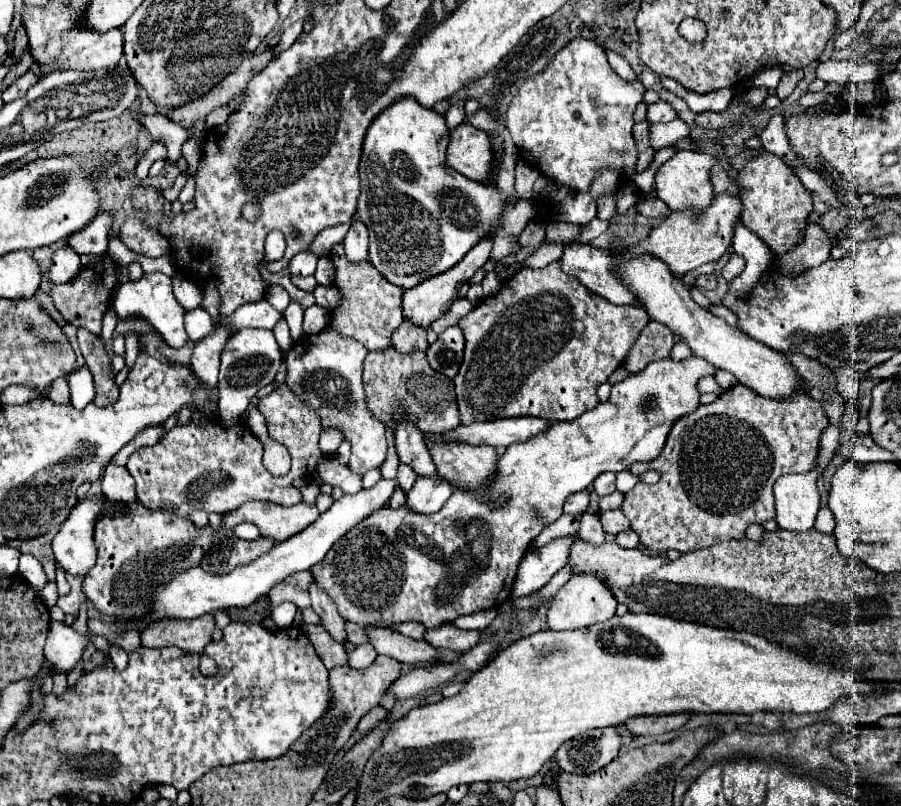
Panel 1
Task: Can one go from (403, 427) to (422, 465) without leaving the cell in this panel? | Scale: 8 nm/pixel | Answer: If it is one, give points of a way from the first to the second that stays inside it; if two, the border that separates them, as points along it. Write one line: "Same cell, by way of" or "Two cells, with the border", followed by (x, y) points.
Same cell, by way of (413, 430)

